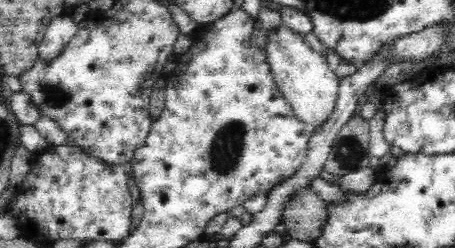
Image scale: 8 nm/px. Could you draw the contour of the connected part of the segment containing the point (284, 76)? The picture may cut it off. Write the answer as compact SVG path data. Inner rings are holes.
M282 20L276 28L266 29L266 40L266 46L262 51L266 56L267 69L270 70L270 75L279 86L282 96L292 105L298 119L304 121L304 124L312 125L314 131L318 130L318 127L327 119L327 116L330 116L334 108L340 80L328 67L323 55L305 42L305 36L293 32L286 24L282 23Z

